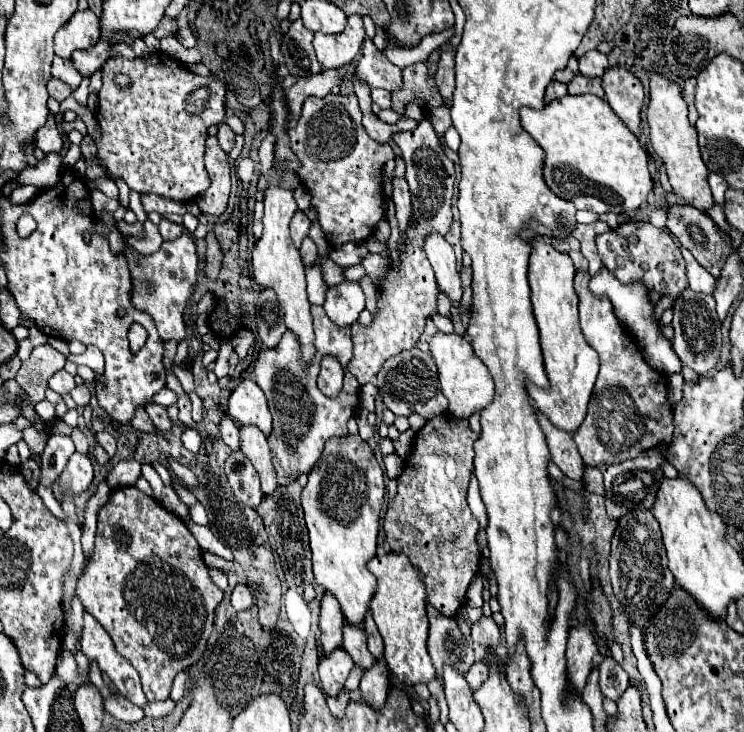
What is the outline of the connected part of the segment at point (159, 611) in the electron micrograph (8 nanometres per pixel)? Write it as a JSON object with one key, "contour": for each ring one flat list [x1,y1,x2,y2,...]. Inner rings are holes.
{"contour":[[124,487,110,497,98,515,96,545,84,575,78,579,76,595,84,609,110,633,116,651,136,667,146,699,164,701,168,699,174,675,186,671,202,657,212,633,214,609,224,593,210,581,202,551,186,525,138,487]]}

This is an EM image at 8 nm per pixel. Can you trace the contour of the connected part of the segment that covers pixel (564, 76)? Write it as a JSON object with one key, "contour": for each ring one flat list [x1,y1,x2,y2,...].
{"contour":[[570,57,568,65,564,69,560,69,560,71,556,71,554,79,560,81,560,83,570,83,576,75,578,75,578,61,574,57]]}

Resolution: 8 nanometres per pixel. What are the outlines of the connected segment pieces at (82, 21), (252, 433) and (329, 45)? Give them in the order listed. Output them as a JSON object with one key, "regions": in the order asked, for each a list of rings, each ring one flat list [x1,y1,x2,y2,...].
{"regions":[[[76,11,74,17,56,31,54,53,62,59,72,59,74,51,84,51,96,45,100,39,100,21,88,11]],[[240,425,238,429,240,429,240,451,258,469,260,483,262,483,262,493,270,495,278,487,278,483,276,483,276,477,274,477,274,467,272,467,268,441,256,427]],[[360,15,346,17,346,29,338,35,314,35,314,49,324,69,338,69,348,65,360,51,364,41,364,27]]]}

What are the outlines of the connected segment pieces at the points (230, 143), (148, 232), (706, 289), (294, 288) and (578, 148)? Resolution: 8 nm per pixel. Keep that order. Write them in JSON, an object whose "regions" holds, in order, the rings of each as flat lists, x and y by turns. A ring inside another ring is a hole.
{"regions":[[[220,123,218,125,218,141,220,141,220,147,228,153,232,147,234,147,234,131,226,125,226,123]],[[146,219,146,221,144,221,144,235,142,235,142,237,127,236,126,243,128,243,132,249,136,249,138,253,154,253,154,251,160,249,163,239,158,227,156,227,152,221]],[[680,245,682,257,686,261,686,275,688,275,688,287,692,291,700,291,700,293,712,293,714,291,714,277,702,267,698,265,698,261,692,257,692,253]],[[272,185,266,189,264,197,264,233,260,241,252,249,252,277,260,285,260,289,272,289,278,297,278,303,284,311,284,323,288,331,296,335,302,347,300,363,310,365,312,357,316,353,314,349,314,331,312,331,312,315,310,315,310,303,306,297,306,279,304,279,304,265,298,257,298,249,294,249,290,241,288,223,292,215,296,213,296,201,292,197,292,191,280,189,278,185]],[[584,93,584,95,566,95,562,99,550,101,542,111,522,107,520,109,522,127,530,133,532,139,544,149,544,181,554,195,574,203,576,209,586,209,596,215,602,213,626,213,642,207,648,193,654,187,652,175,648,171,648,153,642,149,634,133,618,121,618,115,610,109,608,101]]]}

